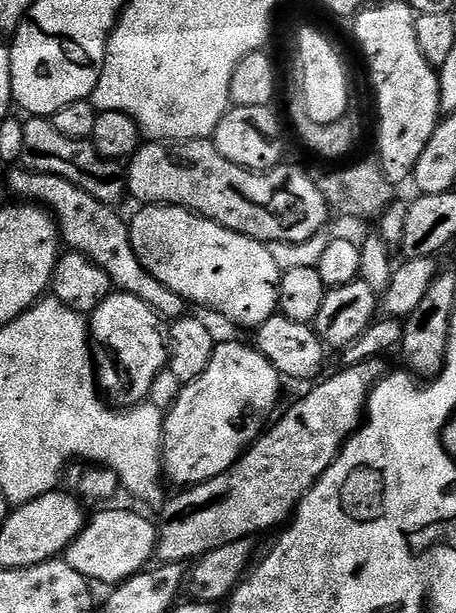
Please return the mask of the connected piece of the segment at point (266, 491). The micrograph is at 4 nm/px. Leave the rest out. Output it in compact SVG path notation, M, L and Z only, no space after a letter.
M375 359L359 365L346 365L331 377L323 376L314 383L319 385L311 384L309 386L311 389L282 418L279 416L239 457L238 462L228 467L228 471L216 475L216 479L208 479L199 485L192 485L175 492L178 494L171 501L169 498L160 509L163 521L162 525L160 521L157 526L157 560L162 563L193 563L208 551L216 551L216 547L253 538L253 533L262 533L273 525L281 526L298 508L302 496L318 482L324 471L328 471L330 464L337 459L345 447L346 440L362 424L366 399L387 372L388 366L384 362L385 360Z

